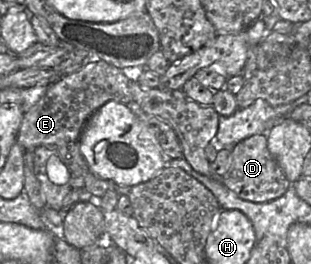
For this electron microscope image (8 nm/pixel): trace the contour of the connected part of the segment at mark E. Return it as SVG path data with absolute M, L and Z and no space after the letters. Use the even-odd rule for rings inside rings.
M99 60L89 62L78 71L48 85L44 96L24 114L16 142L24 151L38 146L55 148L59 144L78 141L88 118L108 101L127 104L133 100L129 78L122 69Z

